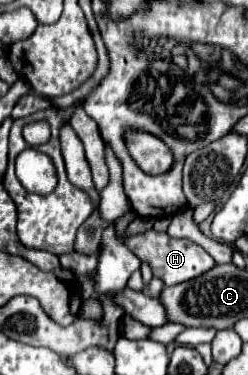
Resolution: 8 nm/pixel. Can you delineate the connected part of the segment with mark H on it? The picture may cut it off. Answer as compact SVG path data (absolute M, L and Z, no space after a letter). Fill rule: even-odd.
M148 231L144 235L134 235L124 239L124 243L128 247L132 247L132 251L142 257L142 261L148 261L152 265L152 271L156 277L160 277L164 281L164 285L178 285L184 281L190 281L206 271L210 271L216 261L204 251L204 247L200 247L198 243L190 241L190 239L172 239L168 237L168 233L158 233L158 231Z

